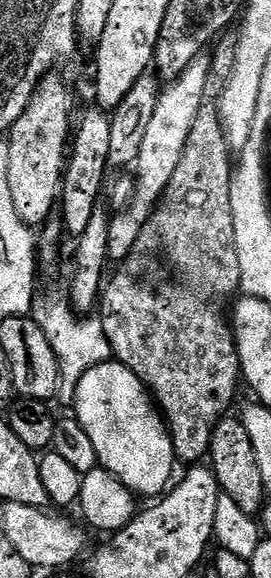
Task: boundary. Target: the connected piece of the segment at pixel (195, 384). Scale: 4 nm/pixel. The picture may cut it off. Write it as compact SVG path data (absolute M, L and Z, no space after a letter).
M223 38L210 53L209 82L206 99L197 118L193 118L193 130L189 130L189 142L185 142L185 154L169 178L169 186L163 193L146 228L141 230L133 250L122 261L119 273L110 277L101 293L101 319L109 338L111 355L124 364L145 384L170 431L176 461L195 466L208 455L213 442L213 430L217 422L232 411L235 391L241 388L239 347L235 345L232 321L223 313L223 303L241 288L241 262L237 258L237 242L233 230L233 206L231 182L233 179L233 153L227 144L225 130L219 117L219 94L223 83L233 74L233 62L237 62L237 46L234 39Z

